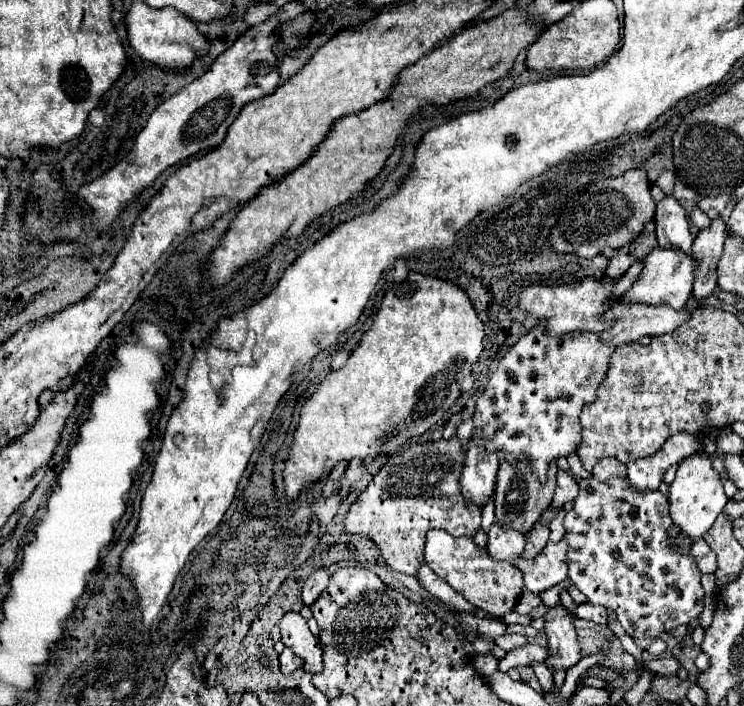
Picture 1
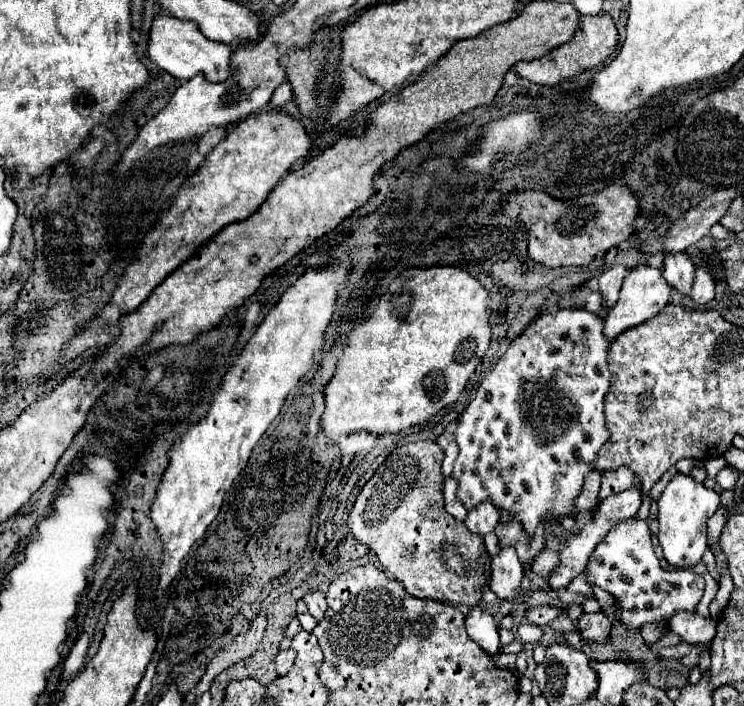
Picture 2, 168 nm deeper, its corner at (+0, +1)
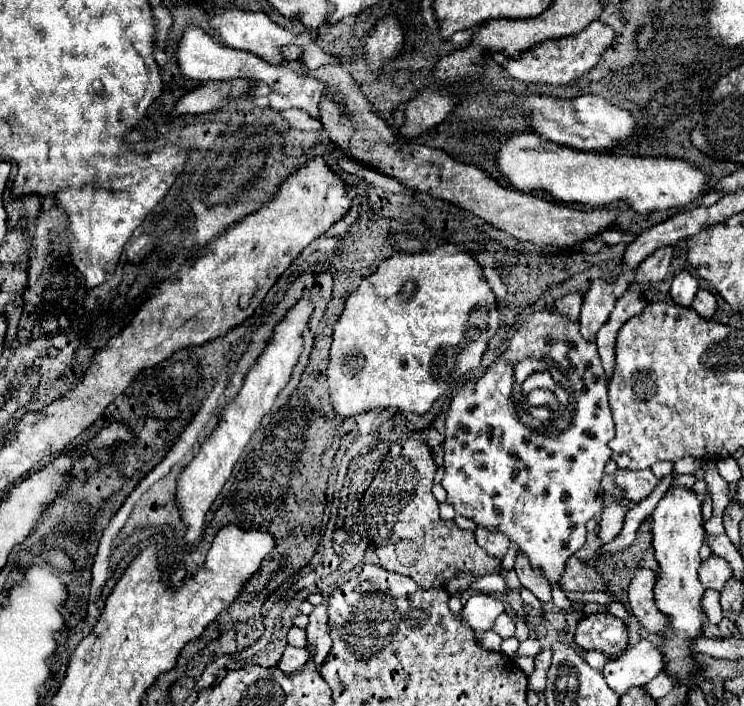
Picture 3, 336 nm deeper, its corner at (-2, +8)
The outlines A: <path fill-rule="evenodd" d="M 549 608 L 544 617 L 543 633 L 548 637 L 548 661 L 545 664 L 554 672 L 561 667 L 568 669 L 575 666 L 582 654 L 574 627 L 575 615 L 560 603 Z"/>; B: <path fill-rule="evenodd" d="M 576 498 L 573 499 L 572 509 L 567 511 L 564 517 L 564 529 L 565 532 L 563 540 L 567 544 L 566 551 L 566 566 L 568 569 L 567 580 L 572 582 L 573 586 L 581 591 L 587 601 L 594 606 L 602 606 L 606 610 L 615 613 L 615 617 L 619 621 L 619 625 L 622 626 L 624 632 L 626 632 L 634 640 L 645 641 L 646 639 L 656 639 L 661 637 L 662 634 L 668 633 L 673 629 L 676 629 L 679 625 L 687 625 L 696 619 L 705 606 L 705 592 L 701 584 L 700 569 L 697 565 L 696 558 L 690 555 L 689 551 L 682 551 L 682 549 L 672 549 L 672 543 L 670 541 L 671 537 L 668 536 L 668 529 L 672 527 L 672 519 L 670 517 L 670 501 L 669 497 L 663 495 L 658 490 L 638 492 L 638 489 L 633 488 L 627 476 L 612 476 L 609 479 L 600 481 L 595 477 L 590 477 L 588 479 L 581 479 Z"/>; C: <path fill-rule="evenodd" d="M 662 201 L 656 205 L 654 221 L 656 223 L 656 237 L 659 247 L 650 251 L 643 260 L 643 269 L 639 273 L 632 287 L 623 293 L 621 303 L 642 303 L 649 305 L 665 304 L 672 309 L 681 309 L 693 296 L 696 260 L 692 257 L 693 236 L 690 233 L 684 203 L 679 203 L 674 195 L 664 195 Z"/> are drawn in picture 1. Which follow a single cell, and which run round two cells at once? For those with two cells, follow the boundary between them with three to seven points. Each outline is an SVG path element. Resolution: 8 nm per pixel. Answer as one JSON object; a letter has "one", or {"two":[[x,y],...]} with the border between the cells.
{"A":"one","B":"one","C":{"two":[[659,246],[676,246],[684,253],[691,254]]}}

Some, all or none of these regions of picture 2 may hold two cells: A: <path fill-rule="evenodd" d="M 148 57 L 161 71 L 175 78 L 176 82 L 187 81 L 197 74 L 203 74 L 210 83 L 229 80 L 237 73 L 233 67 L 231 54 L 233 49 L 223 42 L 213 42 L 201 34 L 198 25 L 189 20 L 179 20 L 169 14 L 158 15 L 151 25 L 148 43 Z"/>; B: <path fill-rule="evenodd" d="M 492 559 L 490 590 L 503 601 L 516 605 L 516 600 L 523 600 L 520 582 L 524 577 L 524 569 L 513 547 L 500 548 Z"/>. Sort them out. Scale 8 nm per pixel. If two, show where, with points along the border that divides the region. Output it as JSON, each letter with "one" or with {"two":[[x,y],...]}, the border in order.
{"A":"one","B":"one"}

